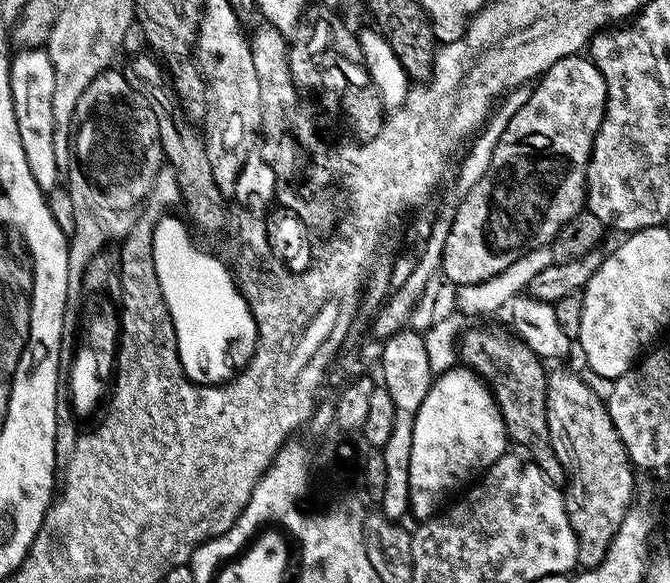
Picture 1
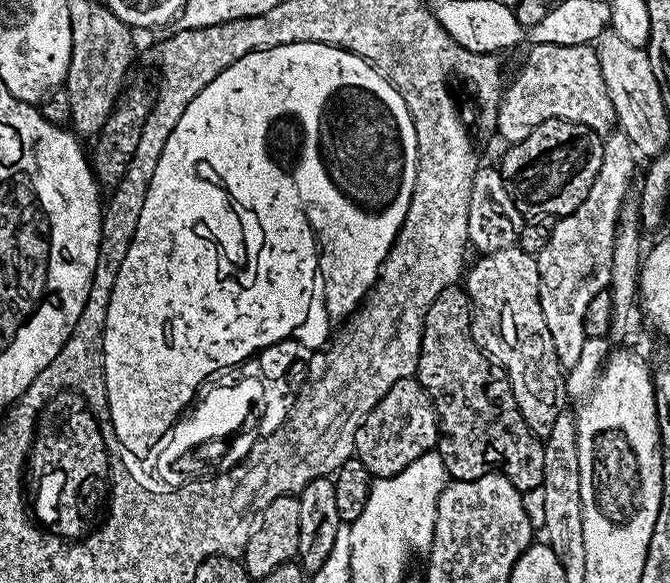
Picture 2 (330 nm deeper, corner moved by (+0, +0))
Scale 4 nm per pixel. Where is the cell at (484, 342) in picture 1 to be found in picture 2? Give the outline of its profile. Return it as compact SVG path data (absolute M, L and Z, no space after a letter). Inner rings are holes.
M463 287L447 288L434 298L424 319L415 379L428 391L428 397L436 407L438 451L452 480L477 480L491 472L500 472L521 494L535 493L543 485L544 446L541 437L535 436L530 426L526 426L504 369L485 356L472 340L472 312Z

